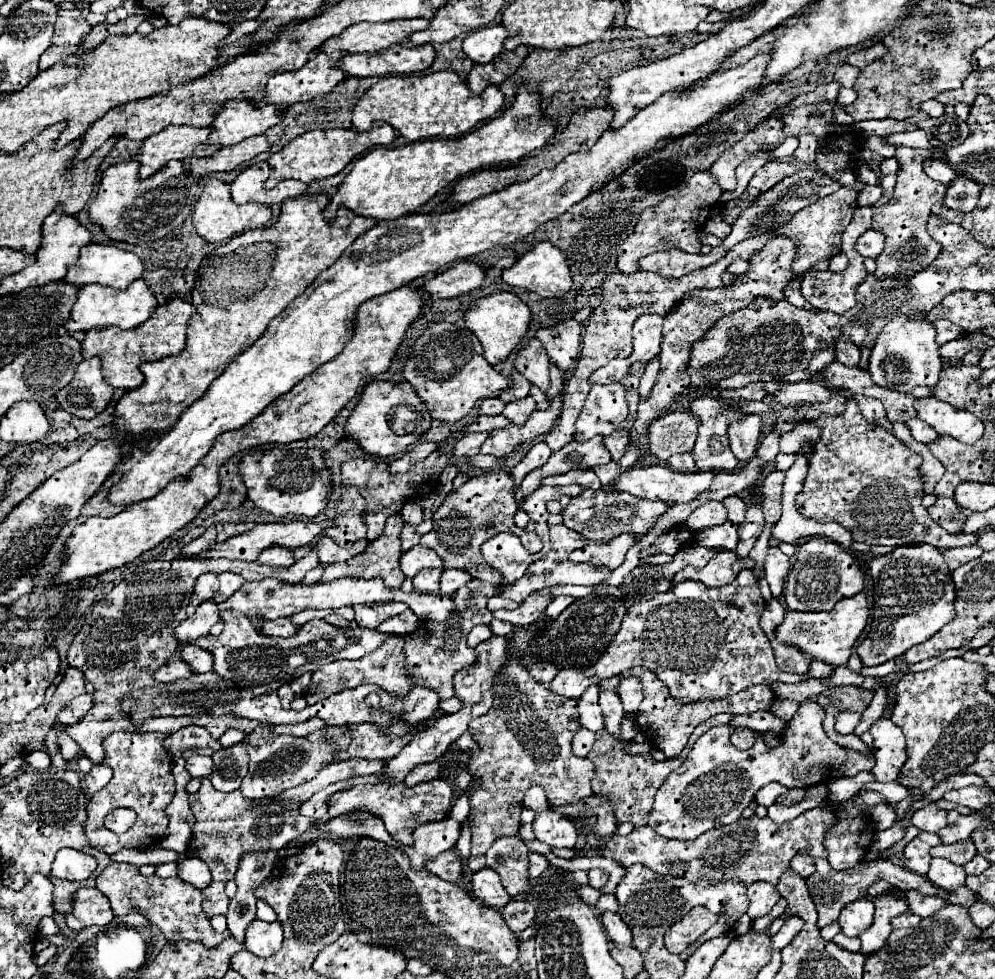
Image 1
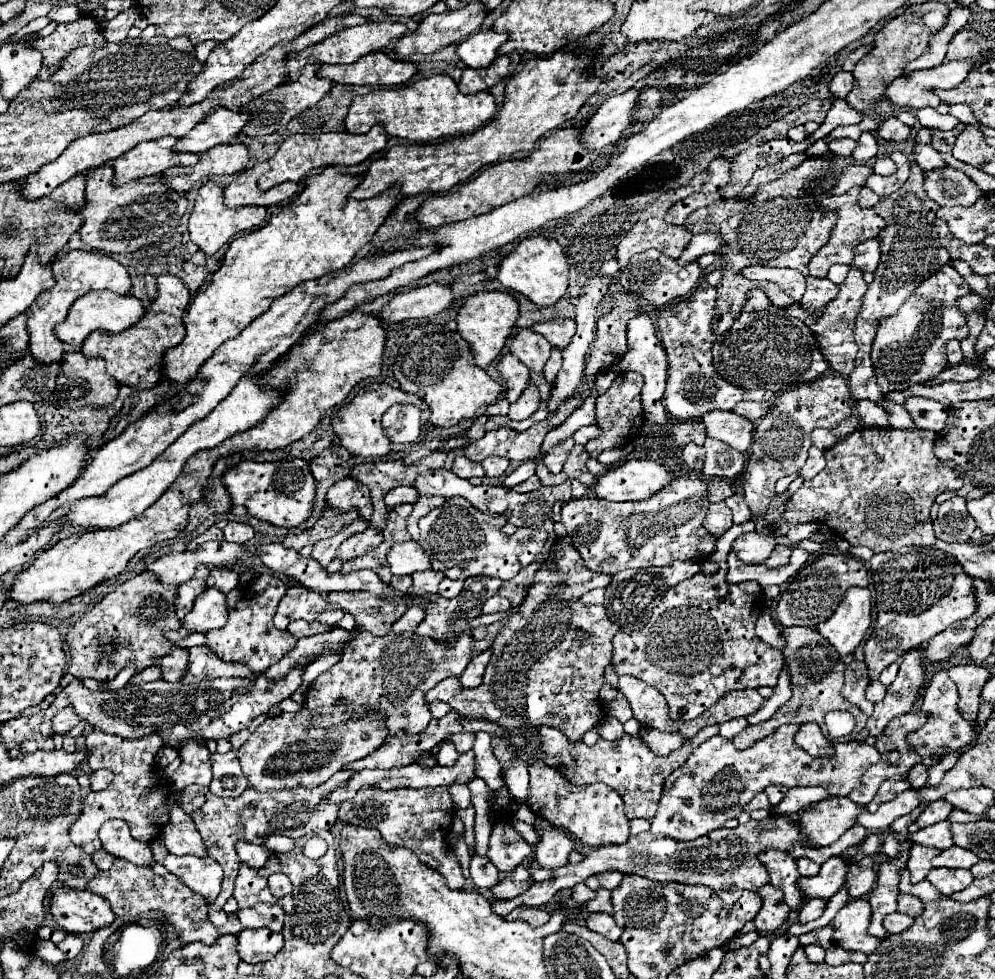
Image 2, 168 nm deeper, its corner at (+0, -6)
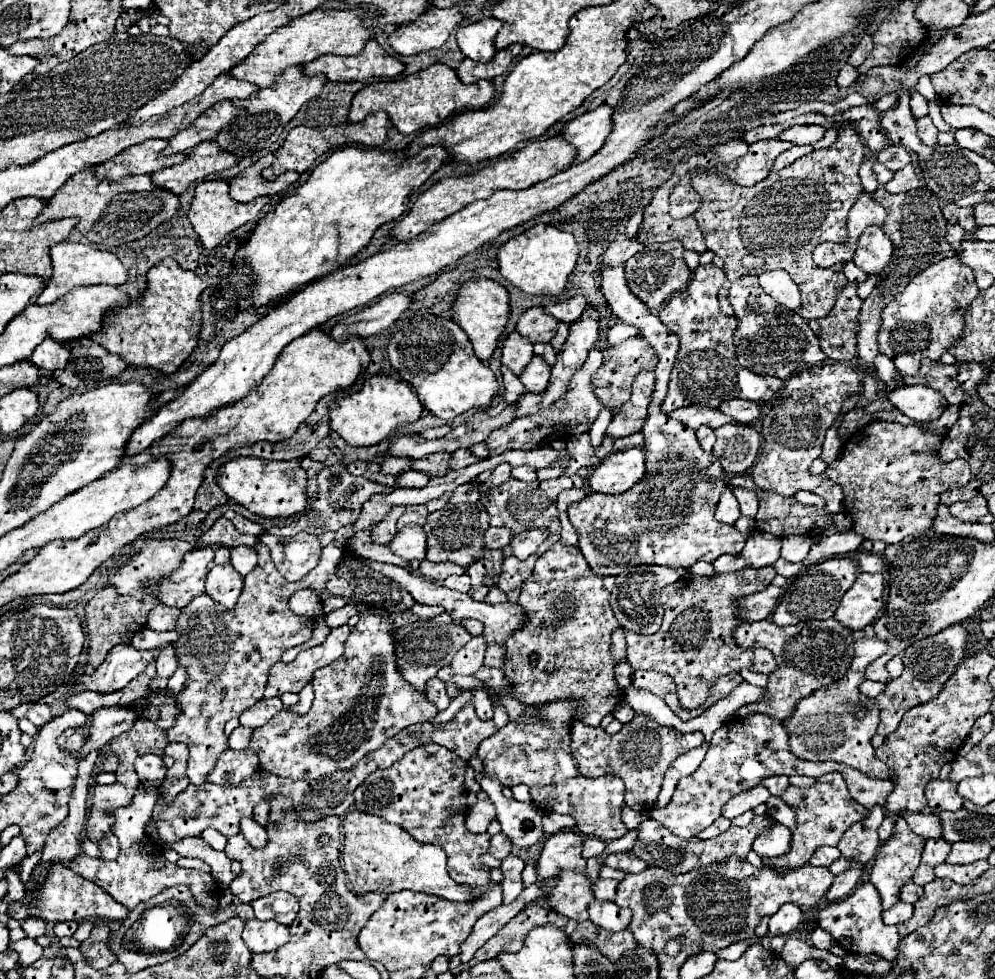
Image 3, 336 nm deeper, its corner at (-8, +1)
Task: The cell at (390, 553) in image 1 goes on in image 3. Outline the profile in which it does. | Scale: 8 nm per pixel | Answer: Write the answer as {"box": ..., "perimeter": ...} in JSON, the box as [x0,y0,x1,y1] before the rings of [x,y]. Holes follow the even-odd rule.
{"box":[398,506,428,528],"perimeter":[[[408,506],[406,512],[398,520],[398,528],[404,528],[406,524],[412,524],[412,522],[422,526],[426,522],[426,516],[428,516],[428,512],[424,506]]]}

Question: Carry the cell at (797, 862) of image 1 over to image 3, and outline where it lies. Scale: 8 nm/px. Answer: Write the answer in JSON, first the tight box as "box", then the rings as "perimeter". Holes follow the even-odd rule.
{"box":[810,846,840,866],"perimeter":[[[824,846],[824,848],[818,848],[812,858],[810,858],[810,864],[812,866],[830,866],[834,860],[840,858],[840,850],[838,848],[830,848],[830,846]]]}

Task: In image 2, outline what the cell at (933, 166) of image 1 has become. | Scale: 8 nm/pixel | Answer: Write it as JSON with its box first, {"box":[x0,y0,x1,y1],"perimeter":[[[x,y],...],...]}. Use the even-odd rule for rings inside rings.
{"box":[914,145,946,171],"perimeter":[[[916,145],[914,147],[914,161],[924,171],[932,171],[932,169],[938,169],[938,167],[946,165],[946,161],[942,159],[942,155],[932,145]]]}

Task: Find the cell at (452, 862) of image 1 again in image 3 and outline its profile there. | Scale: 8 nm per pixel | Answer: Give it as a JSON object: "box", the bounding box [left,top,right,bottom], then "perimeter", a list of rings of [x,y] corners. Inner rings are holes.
{"box":[354,744,490,886],"perimeter":[[[426,744],[410,750],[402,760],[394,762],[386,770],[372,772],[354,790],[354,808],[366,814],[384,818],[390,824],[402,826],[410,836],[420,842],[444,848],[448,856],[448,874],[458,884],[484,886],[490,882],[488,868],[478,862],[478,856],[488,852],[488,834],[470,834],[464,826],[466,818],[466,790],[464,778],[460,778],[462,758],[458,758],[448,748]]]}

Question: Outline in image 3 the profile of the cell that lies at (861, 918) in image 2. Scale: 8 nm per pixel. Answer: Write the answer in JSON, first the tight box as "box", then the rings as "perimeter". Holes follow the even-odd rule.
{"box":[818,882,900,960],"perimeter":[[[870,882],[860,884],[848,898],[840,902],[828,904],[820,914],[818,914],[818,924],[826,932],[832,934],[832,938],[848,952],[852,954],[880,954],[886,960],[896,958],[900,934],[896,926],[886,926],[882,922],[882,906],[880,906],[880,896],[876,894],[876,888]]]}

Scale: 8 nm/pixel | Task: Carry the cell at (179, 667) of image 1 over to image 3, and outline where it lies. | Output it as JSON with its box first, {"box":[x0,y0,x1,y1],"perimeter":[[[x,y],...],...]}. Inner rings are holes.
{"box":[78,646,154,692],"perimeter":[[[114,646],[108,652],[106,662],[102,662],[102,666],[96,668],[92,676],[80,676],[78,682],[82,682],[88,690],[92,688],[96,692],[116,692],[140,676],[146,666],[154,662],[154,652],[140,652],[132,646]]]}

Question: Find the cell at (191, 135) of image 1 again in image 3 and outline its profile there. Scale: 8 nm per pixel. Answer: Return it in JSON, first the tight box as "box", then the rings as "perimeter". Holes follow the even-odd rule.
{"box":[96,138,186,182],"perimeter":[[[156,138],[130,146],[124,152],[120,152],[116,158],[110,158],[108,162],[100,164],[96,170],[98,172],[96,176],[100,180],[118,182],[132,174],[152,174],[152,172],[158,172],[162,168],[174,166],[186,160],[186,154],[164,156],[162,150],[166,146],[168,146],[168,140],[156,140]]]}

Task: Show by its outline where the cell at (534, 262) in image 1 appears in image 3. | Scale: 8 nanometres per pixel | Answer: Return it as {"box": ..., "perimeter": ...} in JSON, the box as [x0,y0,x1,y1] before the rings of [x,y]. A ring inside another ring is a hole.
{"box":[498,224,578,296],"perimeter":[[[534,224],[522,234],[510,238],[498,252],[498,270],[500,274],[518,286],[524,292],[538,296],[558,296],[566,282],[568,274],[574,270],[578,260],[578,244],[570,232],[558,230],[550,224]]]}

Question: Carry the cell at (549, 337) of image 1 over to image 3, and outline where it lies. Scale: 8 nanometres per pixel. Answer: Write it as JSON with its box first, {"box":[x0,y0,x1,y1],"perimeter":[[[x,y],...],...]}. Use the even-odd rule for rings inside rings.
{"box":[544,296,586,324],"perimeter":[[[576,296],[576,298],[570,298],[566,302],[558,302],[558,304],[548,304],[544,306],[544,312],[554,316],[558,322],[566,322],[566,324],[574,324],[582,312],[586,310],[586,300],[582,296]]]}

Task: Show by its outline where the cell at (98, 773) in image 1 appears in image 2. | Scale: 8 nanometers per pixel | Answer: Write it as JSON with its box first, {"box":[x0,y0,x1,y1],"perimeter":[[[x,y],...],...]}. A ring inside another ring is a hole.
{"box":[90,769,114,791],"perimeter":[[[98,769],[90,775],[90,789],[92,791],[102,791],[104,787],[108,787],[112,783],[114,775],[108,769]]]}

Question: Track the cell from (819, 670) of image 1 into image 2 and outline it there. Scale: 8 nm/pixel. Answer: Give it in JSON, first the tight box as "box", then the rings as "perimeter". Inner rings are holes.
{"box":[734,627,868,749],"perimeter":[[[786,627],[782,631],[782,637],[786,641],[786,647],[784,647],[784,665],[788,665],[788,669],[790,669],[792,697],[788,699],[788,705],[782,705],[768,721],[760,723],[760,725],[746,725],[734,737],[734,745],[738,749],[746,749],[752,743],[772,735],[784,723],[816,721],[822,729],[826,729],[824,715],[830,713],[830,711],[850,711],[854,715],[856,727],[854,727],[854,731],[850,733],[848,739],[856,739],[860,729],[864,729],[868,717],[856,705],[848,703],[840,695],[840,689],[844,685],[844,667],[846,665],[842,663],[842,659],[836,653],[836,649],[832,649],[832,645],[828,645],[828,641],[824,641],[824,637],[820,637],[820,633],[816,633],[816,629],[812,629],[812,627]]]}

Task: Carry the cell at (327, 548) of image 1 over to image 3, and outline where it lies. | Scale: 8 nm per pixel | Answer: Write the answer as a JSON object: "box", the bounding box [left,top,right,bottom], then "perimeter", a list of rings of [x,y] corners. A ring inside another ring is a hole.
{"box":[370,506,404,544],"perimeter":[[[398,506],[398,508],[394,508],[394,510],[388,514],[388,518],[384,518],[384,522],[376,524],[376,526],[372,528],[370,542],[372,542],[372,544],[388,544],[388,542],[394,538],[394,534],[396,534],[396,522],[398,522],[398,518],[402,516],[402,512],[404,512],[404,508]]]}

